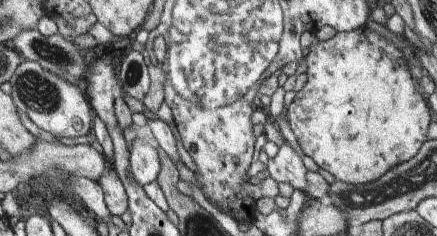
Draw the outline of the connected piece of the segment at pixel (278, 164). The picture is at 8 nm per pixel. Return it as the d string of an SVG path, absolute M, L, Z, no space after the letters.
M287 141L279 148L276 157L269 157L267 169L276 182L290 183L294 189L306 192L308 170L302 163L302 157L292 150Z

